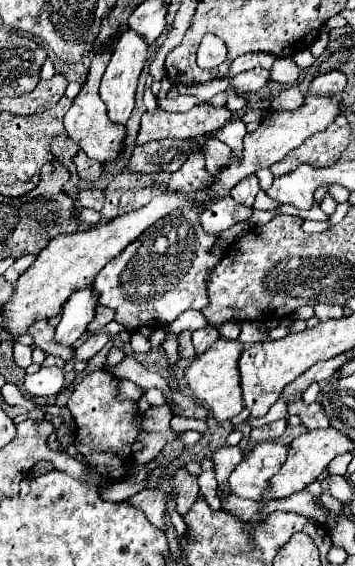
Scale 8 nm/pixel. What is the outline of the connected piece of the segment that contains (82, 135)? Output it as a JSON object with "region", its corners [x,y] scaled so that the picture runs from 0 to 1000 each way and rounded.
{"region":[[[321,78],[293,81],[282,92],[265,95],[259,113],[254,113],[254,131],[242,138],[242,148],[231,152],[225,166],[208,173],[203,191],[186,198],[180,205],[180,223],[186,223],[186,237],[242,269],[248,279],[276,283],[282,290],[304,290],[321,286],[344,269],[349,269],[349,244],[355,244],[355,226],[321,226],[321,219],[310,219],[299,212],[299,187],[287,184],[282,170],[276,170],[276,152],[282,152],[282,138],[299,124],[299,113],[315,99]]]}

